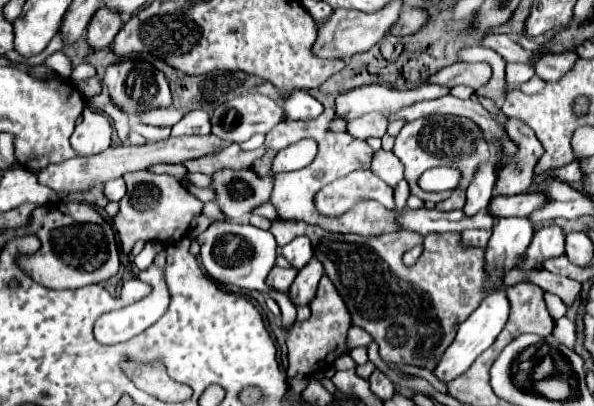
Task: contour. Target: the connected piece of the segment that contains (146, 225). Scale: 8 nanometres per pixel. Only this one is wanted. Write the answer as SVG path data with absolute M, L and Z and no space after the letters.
M137 170L137 172L127 172L123 178L127 182L127 194L121 198L119 212L112 220L121 240L123 254L129 254L137 240L145 242L159 240L163 244L175 244L187 236L191 220L199 216L203 210L201 200L197 200L169 174L153 174L151 170Z

